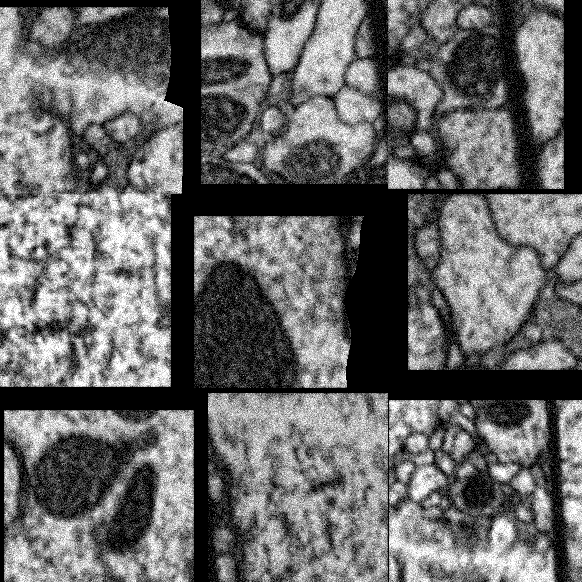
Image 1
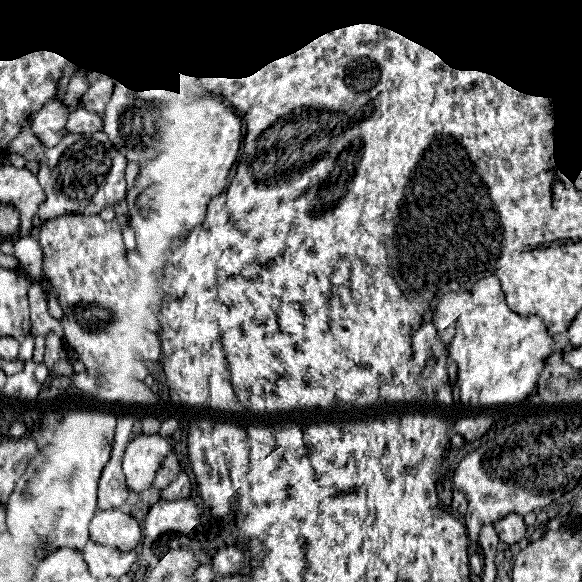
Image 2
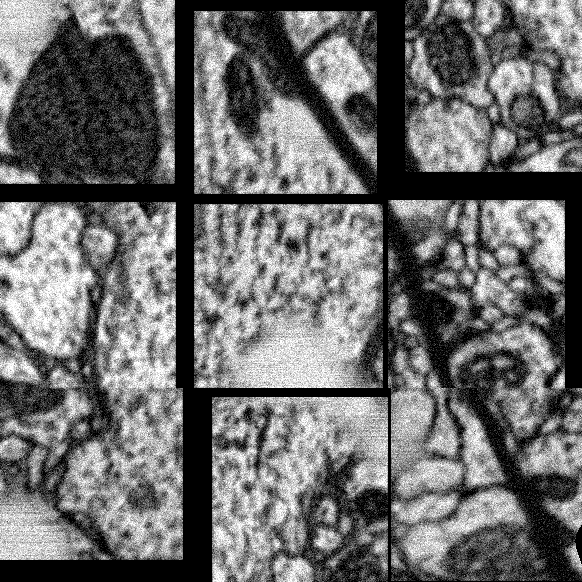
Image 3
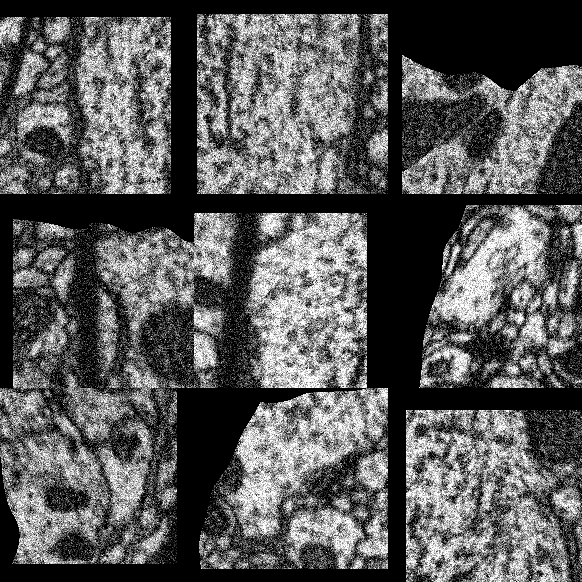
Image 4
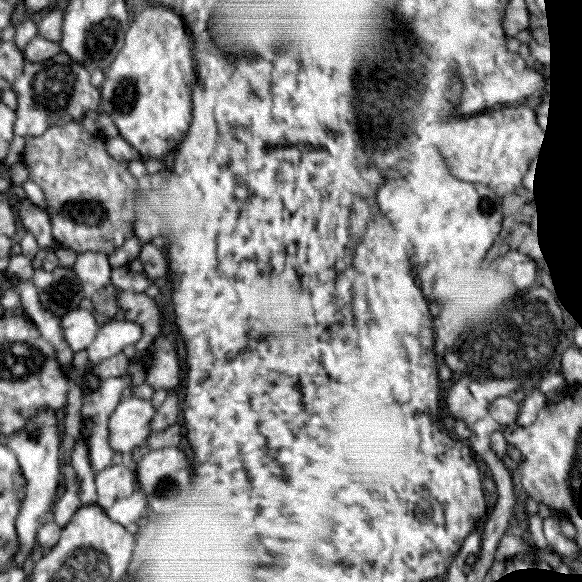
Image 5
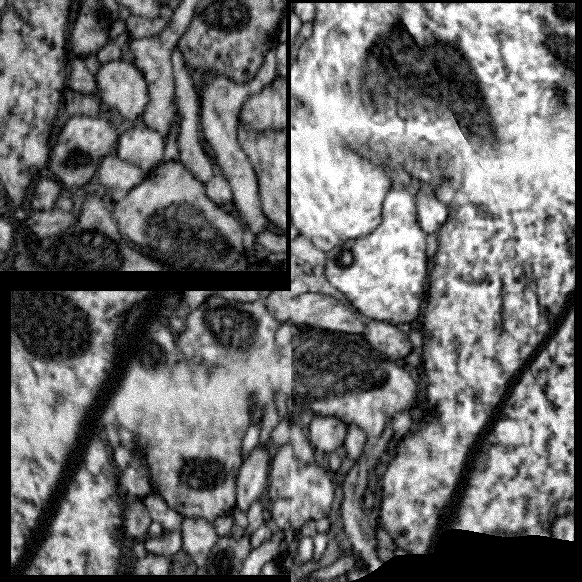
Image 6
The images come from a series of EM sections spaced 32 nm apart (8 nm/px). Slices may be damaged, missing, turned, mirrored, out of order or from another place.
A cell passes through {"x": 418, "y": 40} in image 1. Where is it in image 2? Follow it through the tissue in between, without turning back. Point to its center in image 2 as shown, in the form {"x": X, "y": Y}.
{"x": 24, "y": 143}

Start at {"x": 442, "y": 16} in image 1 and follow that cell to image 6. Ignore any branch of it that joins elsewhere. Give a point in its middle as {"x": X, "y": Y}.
{"x": 284, "y": 303}

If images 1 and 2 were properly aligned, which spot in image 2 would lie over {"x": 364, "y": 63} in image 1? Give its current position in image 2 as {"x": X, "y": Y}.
{"x": 109, "y": 515}

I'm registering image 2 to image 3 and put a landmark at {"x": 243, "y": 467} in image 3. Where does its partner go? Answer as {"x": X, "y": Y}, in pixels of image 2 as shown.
{"x": 338, "y": 520}

